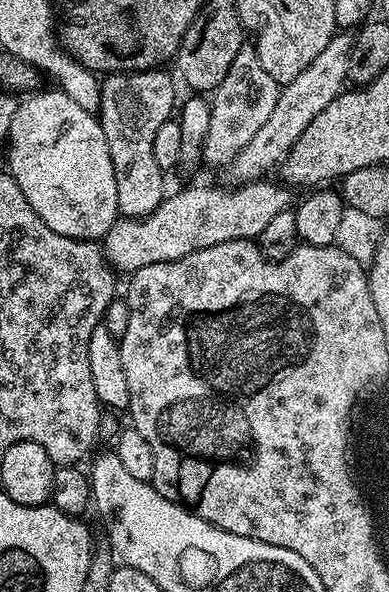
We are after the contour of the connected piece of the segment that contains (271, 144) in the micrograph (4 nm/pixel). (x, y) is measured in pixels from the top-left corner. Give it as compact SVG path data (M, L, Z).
M347 33L334 34L327 47L319 53L311 67L301 71L294 80L286 82L279 91L275 111L271 111L271 119L259 127L255 139L235 155L235 159L227 166L227 173L234 177L234 182L244 183L264 178L268 169L276 170L282 159L291 151L291 147L307 131L307 123L344 92L348 82L350 69L350 51L353 49L352 36Z

